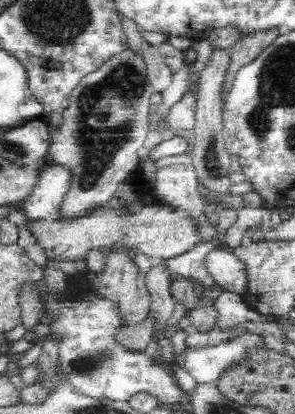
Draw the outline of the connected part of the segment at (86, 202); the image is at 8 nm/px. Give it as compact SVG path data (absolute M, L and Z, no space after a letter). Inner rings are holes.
M131 48L110 56L98 70L84 76L79 86L74 88L68 108L61 114L63 117L60 128L54 128L50 124L51 144L47 152L47 163L60 165L70 173L68 190L62 196L59 212L54 216L56 221L69 223L92 214L98 207L107 207L113 194L118 190L118 185L128 179L133 171L140 169L138 150L144 147L150 131L150 98L155 94L147 70L146 61Z

